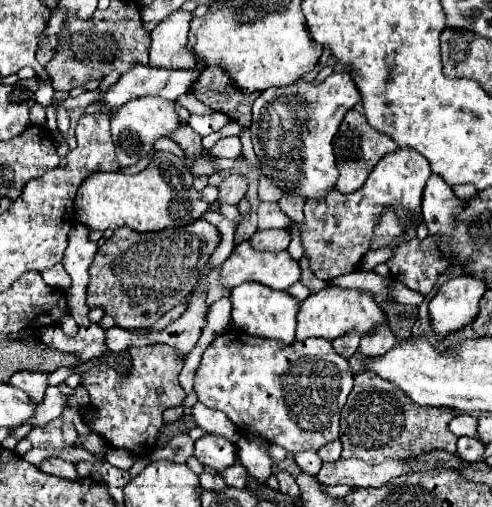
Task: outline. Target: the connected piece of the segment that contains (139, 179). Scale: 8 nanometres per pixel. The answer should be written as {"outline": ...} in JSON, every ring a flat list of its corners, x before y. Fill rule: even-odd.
{"outline":[[154,152,152,162,138,174,94,172,78,188,76,200,78,220,94,230,128,226,136,232,156,232,172,226,190,224,210,208,200,200,200,192,192,186,192,174,184,162,172,152]]}

